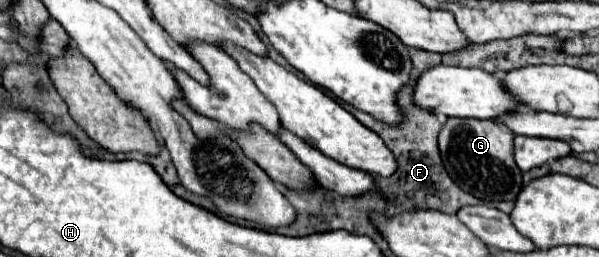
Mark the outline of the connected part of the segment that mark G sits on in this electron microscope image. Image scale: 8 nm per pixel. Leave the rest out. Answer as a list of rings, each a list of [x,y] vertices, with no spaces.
[[[450,117],[440,131],[440,155],[448,175],[466,193],[484,201],[514,201],[522,189],[522,171],[514,161],[514,135],[498,123]]]

